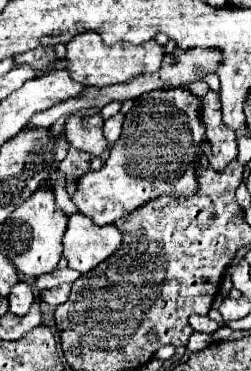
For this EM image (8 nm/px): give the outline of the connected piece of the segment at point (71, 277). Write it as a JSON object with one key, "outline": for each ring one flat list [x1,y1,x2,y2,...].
{"outline":[[69,267,67,269,61,269,61,271,53,271,49,275,41,275,39,279,35,279,35,287,39,291,47,289,47,287,57,287,57,285,63,285,63,283,73,283,77,281,81,275,77,271,71,271]]}

